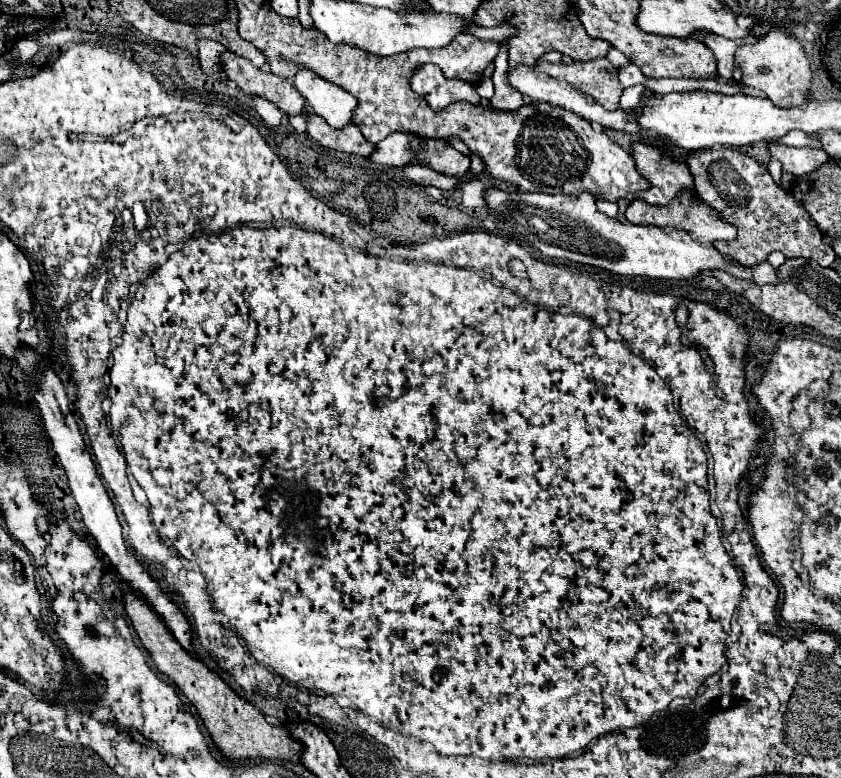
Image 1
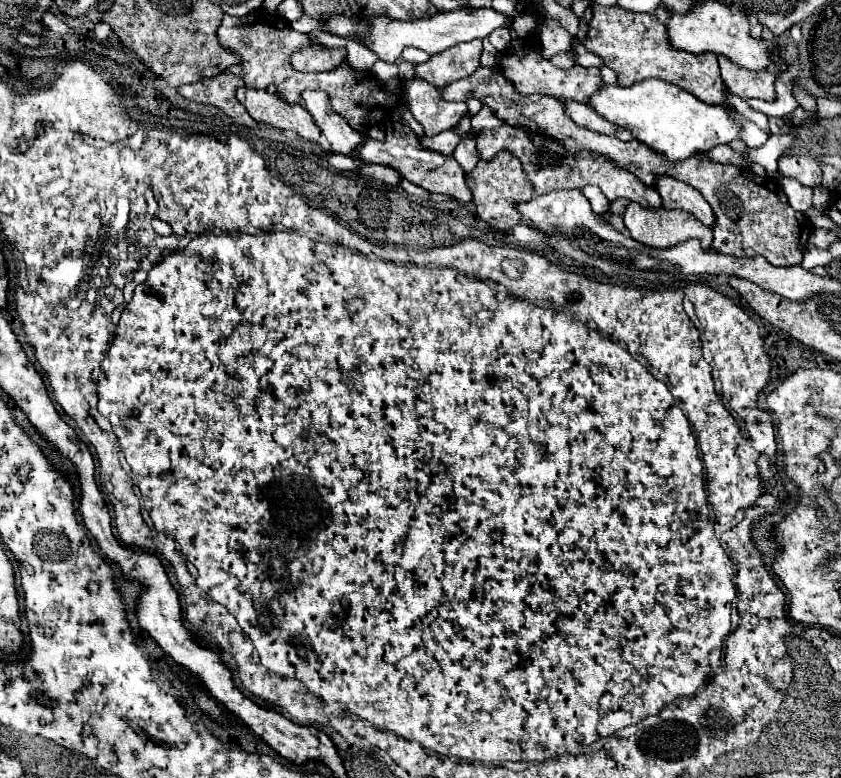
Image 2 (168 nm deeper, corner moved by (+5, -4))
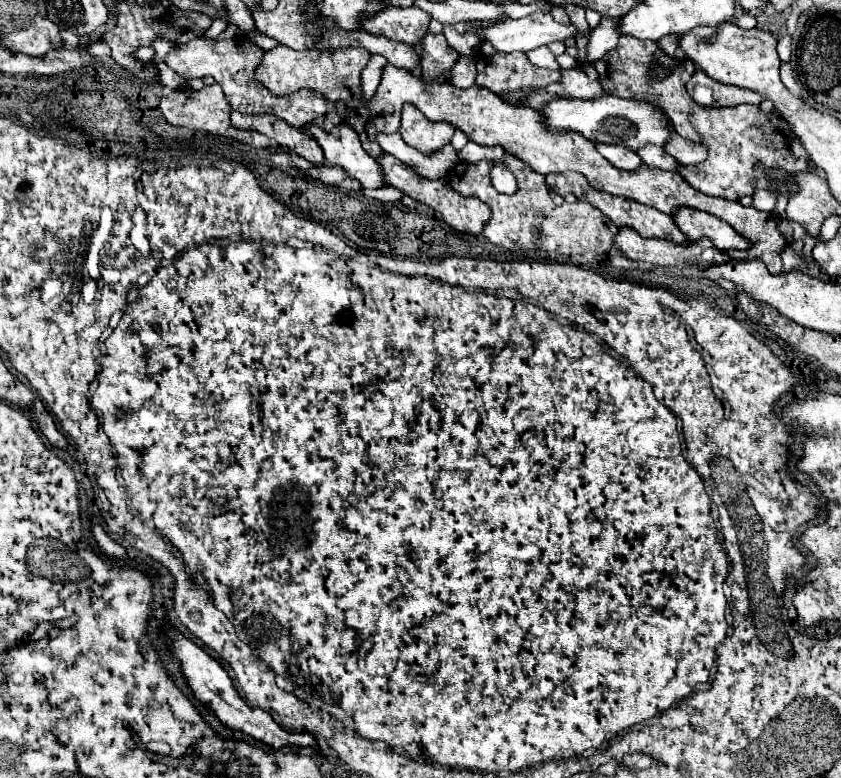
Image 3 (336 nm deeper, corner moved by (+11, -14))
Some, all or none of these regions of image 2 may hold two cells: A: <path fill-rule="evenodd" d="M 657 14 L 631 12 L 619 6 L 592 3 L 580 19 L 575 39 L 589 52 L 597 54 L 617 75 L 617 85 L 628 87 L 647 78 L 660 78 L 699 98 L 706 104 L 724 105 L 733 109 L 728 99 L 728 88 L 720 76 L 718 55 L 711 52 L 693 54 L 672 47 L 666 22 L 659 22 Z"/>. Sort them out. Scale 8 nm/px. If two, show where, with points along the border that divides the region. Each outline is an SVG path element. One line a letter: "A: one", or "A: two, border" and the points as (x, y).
A: one

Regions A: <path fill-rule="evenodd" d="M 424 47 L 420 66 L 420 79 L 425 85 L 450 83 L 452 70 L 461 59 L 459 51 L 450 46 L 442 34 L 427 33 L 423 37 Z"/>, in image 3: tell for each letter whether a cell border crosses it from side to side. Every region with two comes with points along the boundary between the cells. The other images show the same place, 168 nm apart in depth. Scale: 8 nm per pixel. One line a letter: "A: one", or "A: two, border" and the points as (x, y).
A: one

